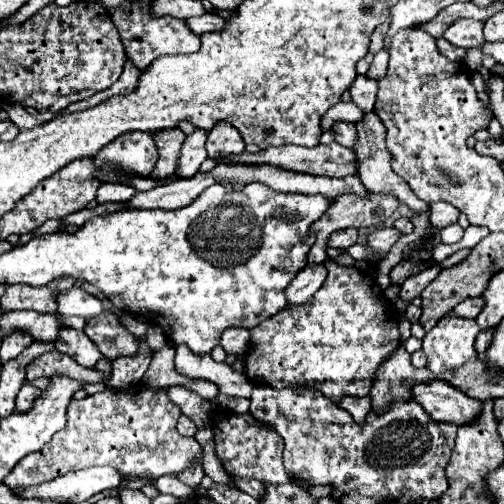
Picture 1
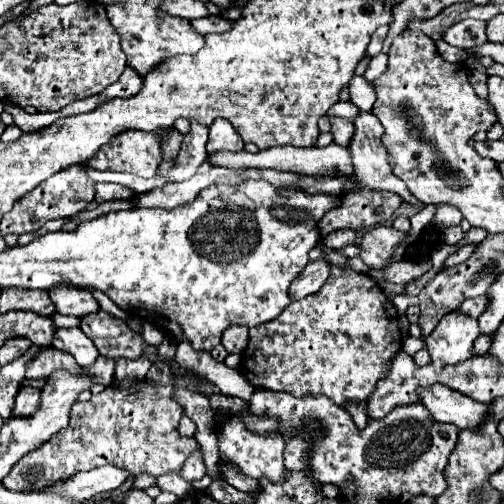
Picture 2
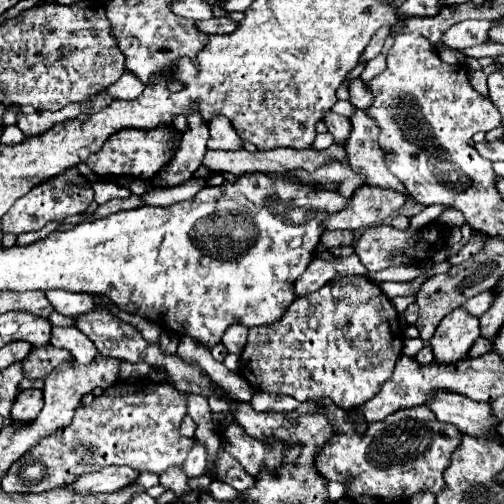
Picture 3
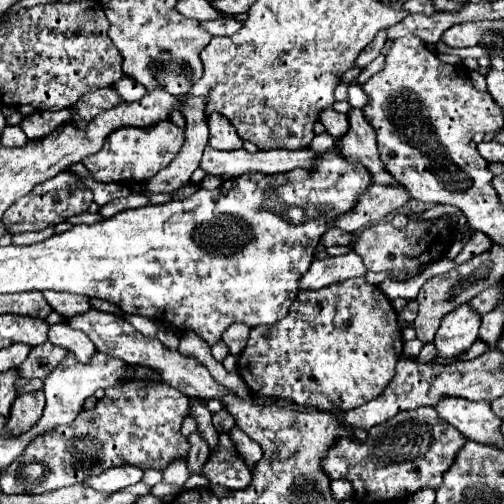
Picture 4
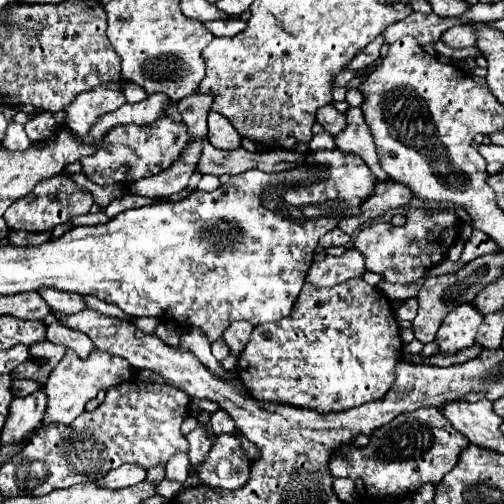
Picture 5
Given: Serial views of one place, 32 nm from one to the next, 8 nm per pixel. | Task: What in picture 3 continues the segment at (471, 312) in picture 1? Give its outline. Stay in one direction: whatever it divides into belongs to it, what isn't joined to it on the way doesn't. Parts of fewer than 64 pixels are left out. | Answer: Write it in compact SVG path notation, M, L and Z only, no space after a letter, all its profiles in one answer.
M486 290L486 292L482 292L482 294L478 294L478 296L470 298L470 300L466 300L464 308L468 312L472 312L474 316L482 316L492 306L492 302L494 302L494 292Z

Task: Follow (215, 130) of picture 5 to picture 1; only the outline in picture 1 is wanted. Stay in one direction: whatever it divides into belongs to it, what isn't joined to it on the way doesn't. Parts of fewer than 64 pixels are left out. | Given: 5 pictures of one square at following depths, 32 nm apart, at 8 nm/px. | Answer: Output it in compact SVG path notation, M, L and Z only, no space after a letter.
M220 120L210 132L208 132L208 142L206 142L208 156L220 156L220 154L236 154L244 152L244 140L240 140L240 134L232 124L226 120Z

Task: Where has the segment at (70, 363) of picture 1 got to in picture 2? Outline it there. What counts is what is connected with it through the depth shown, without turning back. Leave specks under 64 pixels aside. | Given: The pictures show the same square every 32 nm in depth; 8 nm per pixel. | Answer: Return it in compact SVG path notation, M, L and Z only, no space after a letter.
M48 346L38 352L38 358L34 358L26 364L26 378L30 378L30 380L48 378L56 368L72 368L72 372L80 370L76 366L76 360L72 360L72 356L68 356L68 352L60 352L52 346Z

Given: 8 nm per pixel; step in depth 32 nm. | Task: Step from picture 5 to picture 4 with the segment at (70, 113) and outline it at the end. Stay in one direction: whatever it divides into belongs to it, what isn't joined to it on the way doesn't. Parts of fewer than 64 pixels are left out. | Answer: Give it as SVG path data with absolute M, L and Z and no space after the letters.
M112 86L106 88L98 88L96 92L84 94L76 104L70 106L72 110L72 126L78 130L86 130L86 126L104 110L110 110L114 106L118 106L122 102L122 98L118 96L116 90L112 90Z

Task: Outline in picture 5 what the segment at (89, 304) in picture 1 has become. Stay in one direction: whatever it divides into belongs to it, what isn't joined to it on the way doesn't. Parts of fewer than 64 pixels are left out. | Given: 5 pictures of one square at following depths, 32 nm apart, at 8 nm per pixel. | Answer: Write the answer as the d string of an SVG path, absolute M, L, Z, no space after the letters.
M42 288L42 290L38 290L38 294L48 302L48 306L52 310L58 310L62 314L80 312L80 310L86 308L80 294L76 296L72 292L60 292L60 290L54 290L54 288Z

